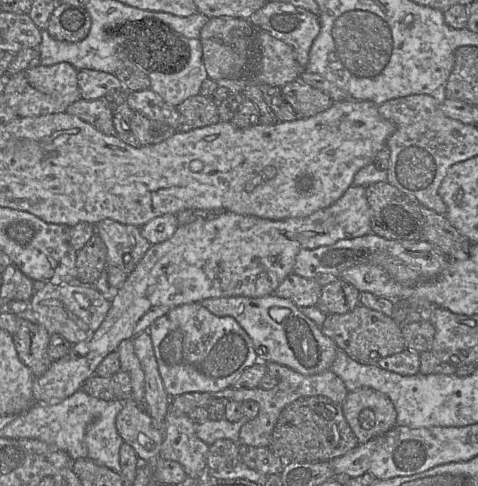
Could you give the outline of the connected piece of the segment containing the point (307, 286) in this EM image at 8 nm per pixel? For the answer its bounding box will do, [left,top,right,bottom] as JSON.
[273,274,322,308]

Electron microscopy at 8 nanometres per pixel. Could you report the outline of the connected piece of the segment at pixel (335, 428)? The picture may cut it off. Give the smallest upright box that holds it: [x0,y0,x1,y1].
[269,396,359,462]

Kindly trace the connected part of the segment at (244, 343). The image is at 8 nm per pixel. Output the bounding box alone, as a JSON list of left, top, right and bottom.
[147,302,259,397]

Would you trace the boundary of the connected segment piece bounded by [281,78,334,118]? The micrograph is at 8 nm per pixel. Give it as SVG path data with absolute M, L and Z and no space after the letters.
M296 79L281 87L284 99L295 110L298 118L308 118L327 110L334 101L320 90Z

